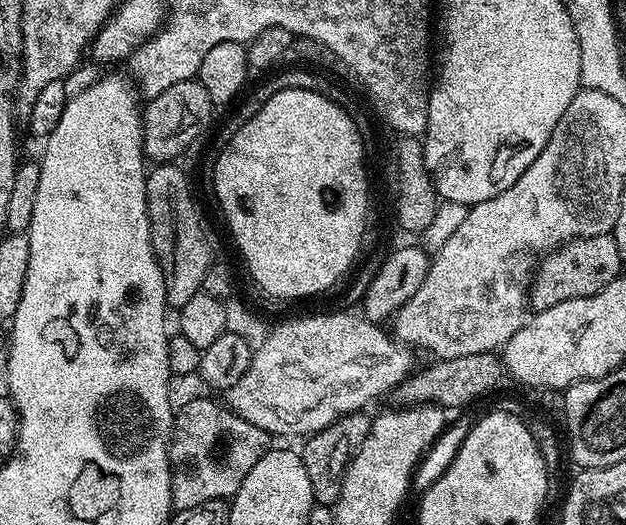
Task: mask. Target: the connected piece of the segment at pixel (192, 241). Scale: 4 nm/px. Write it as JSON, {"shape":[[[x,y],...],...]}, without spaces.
{"shape":[[[174,163],[149,168],[146,177],[146,212],[150,222],[150,244],[166,278],[167,308],[177,309],[202,290],[204,273],[215,262],[214,247],[202,220],[202,211],[194,200],[194,191],[184,172]]]}

